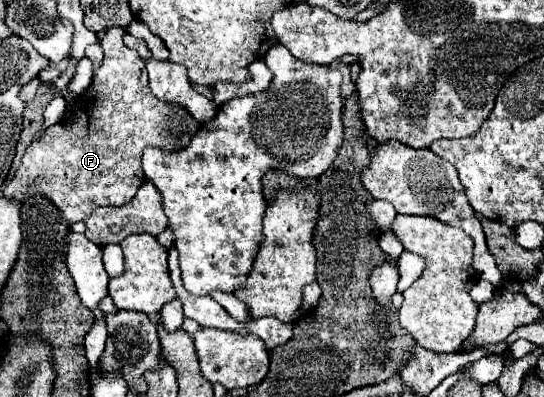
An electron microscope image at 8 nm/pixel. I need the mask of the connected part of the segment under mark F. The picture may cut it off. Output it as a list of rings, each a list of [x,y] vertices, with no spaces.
[[[112,26],[106,30],[102,38],[102,48],[104,48],[104,60],[98,68],[94,68],[94,78],[92,84],[84,94],[80,94],[76,100],[68,102],[66,110],[77,110],[70,113],[84,116],[72,116],[68,122],[56,123],[44,134],[42,140],[36,140],[30,144],[30,150],[22,156],[22,162],[32,164],[32,184],[24,186],[24,194],[20,190],[18,200],[26,202],[28,198],[40,194],[48,198],[62,214],[62,220],[66,224],[74,224],[80,220],[86,220],[94,208],[98,206],[122,206],[130,202],[136,194],[136,190],[144,182],[144,170],[140,164],[142,150],[146,146],[158,146],[160,150],[174,152],[182,150],[190,144],[190,138],[198,132],[200,124],[194,120],[194,116],[178,106],[178,104],[168,104],[160,98],[156,98],[148,86],[148,72],[146,72],[146,62],[138,56],[136,50],[130,50],[122,42],[122,28]]]

